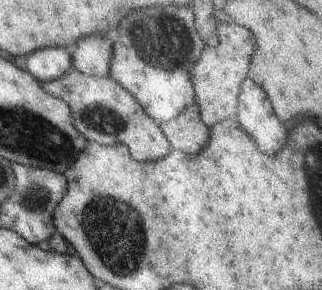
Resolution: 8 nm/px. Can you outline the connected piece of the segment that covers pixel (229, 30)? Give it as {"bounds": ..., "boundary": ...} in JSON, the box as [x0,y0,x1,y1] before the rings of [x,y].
{"bounds":[190,21,256,128],"boundary":[[[232,21],[218,23],[218,37],[220,38],[218,47],[212,50],[212,46],[206,46],[202,50],[202,58],[190,70],[190,80],[196,90],[200,116],[208,128],[214,122],[236,118],[236,94],[242,82],[248,77],[250,60],[256,48],[254,34]]]}

